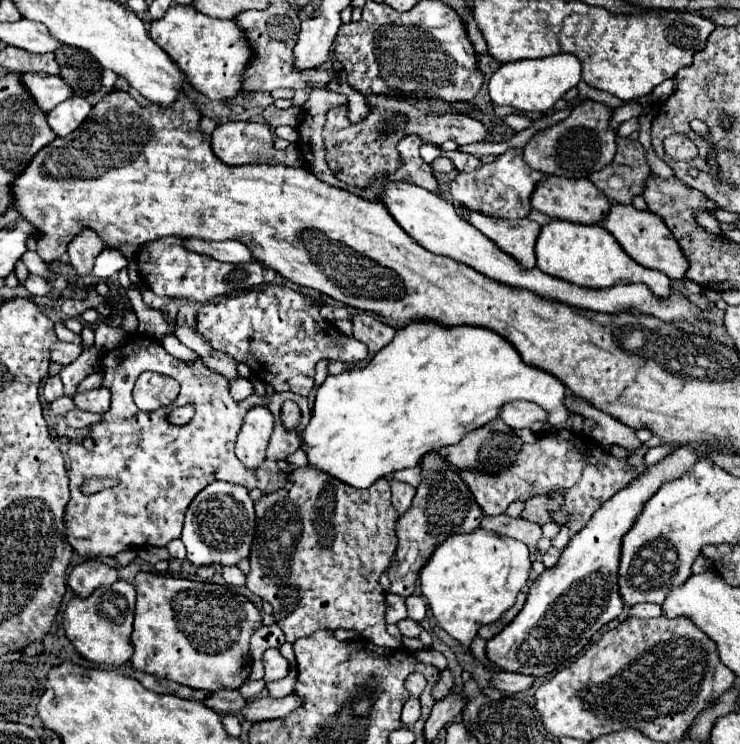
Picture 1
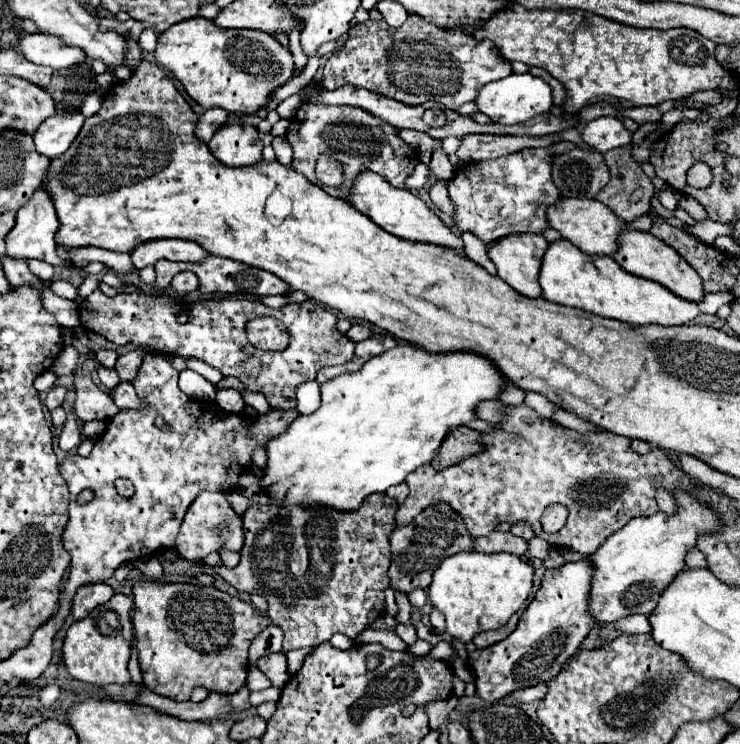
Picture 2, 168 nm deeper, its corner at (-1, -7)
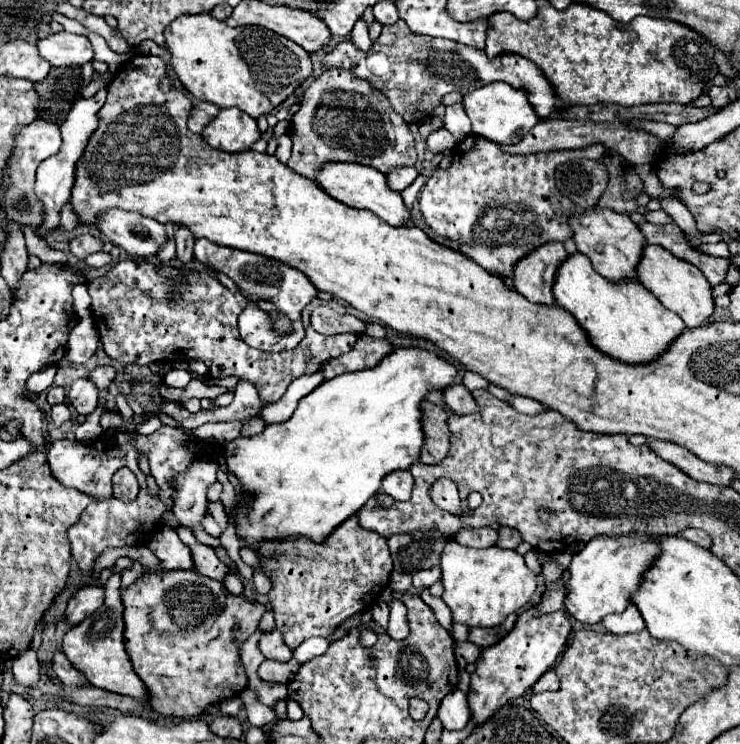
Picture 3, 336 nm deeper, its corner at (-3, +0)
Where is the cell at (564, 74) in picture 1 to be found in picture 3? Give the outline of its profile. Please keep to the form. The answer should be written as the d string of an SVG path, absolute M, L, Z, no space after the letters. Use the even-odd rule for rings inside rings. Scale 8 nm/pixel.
M495 81L473 93L465 95L465 113L471 119L473 133L495 143L517 143L521 137L539 121L533 105L529 103L529 93L525 89L513 89L509 83Z

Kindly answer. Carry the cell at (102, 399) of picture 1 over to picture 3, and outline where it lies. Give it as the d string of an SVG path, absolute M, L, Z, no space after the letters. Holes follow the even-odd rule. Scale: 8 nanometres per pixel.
M87 377L75 381L71 385L71 391L69 391L69 401L73 405L73 409L79 413L79 415L89 415L97 409L99 405L99 389L95 387L95 383Z

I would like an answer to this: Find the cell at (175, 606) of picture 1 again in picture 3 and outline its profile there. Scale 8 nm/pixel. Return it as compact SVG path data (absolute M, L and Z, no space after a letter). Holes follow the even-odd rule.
M195 571L143 573L129 589L121 591L125 605L125 647L135 673L149 691L151 705L161 715L197 717L205 707L237 697L247 687L247 675L239 657L241 645L257 631L265 605L249 601L245 595L231 595L221 581Z

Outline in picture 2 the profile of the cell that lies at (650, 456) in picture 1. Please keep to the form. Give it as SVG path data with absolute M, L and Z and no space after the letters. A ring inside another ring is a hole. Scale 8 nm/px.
M675 492L673 496L679 506L675 516L657 512L647 518L633 518L621 530L607 536L597 552L591 554L589 562L593 566L593 580L589 610L599 626L613 624L631 614L653 612L661 592L685 568L685 554L697 544L697 536L719 530L721 522L711 506L701 504L689 492Z

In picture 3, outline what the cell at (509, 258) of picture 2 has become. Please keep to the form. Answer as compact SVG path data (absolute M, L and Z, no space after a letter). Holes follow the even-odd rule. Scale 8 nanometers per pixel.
M549 241L525 257L521 257L513 265L513 283L515 289L533 303L553 303L551 285L555 279L555 271L561 261L567 257L563 243Z

